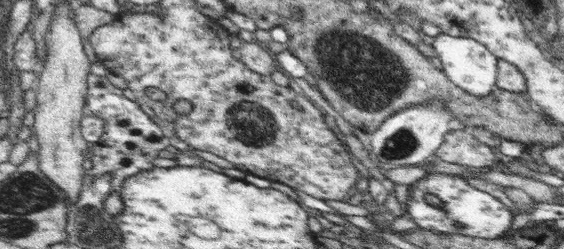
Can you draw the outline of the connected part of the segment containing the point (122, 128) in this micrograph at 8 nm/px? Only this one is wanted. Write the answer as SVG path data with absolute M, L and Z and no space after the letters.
M89 74L86 95L86 113L98 115L104 119L105 133L103 137L91 145L94 155L90 158L93 166L85 171L83 185L90 184L92 179L101 174L111 174L111 190L120 193L124 179L137 175L139 172L155 168L151 163L163 155L163 150L169 144L163 131L152 121L152 113L142 107L137 101L123 96L123 90L115 87L108 76Z

